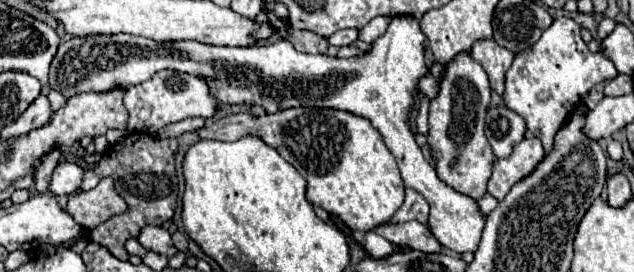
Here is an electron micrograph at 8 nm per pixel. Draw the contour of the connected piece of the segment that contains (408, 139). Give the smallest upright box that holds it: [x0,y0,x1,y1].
[49,16,485,254]

